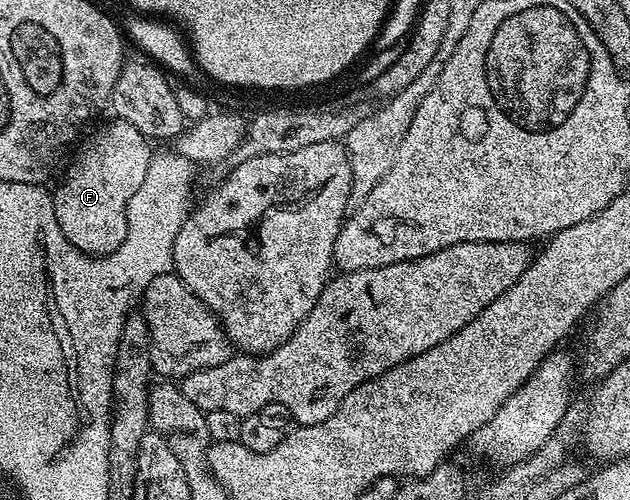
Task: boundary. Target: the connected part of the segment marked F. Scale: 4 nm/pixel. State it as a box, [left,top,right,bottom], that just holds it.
[52,120,154,256]

